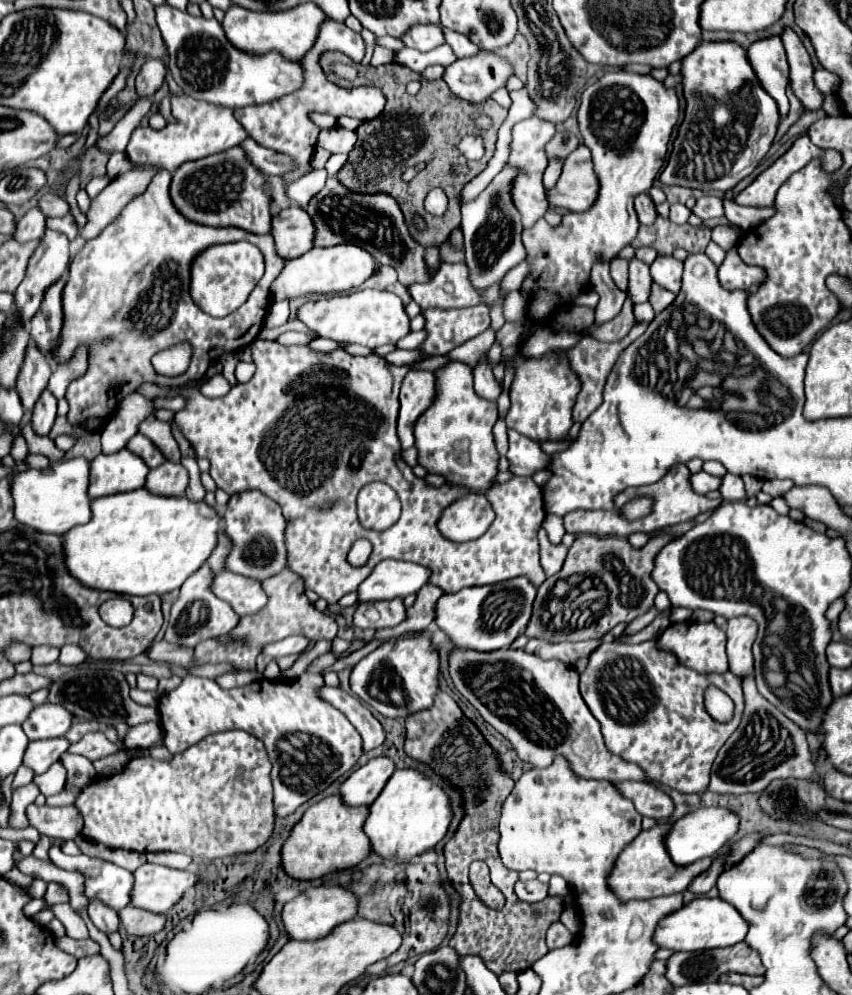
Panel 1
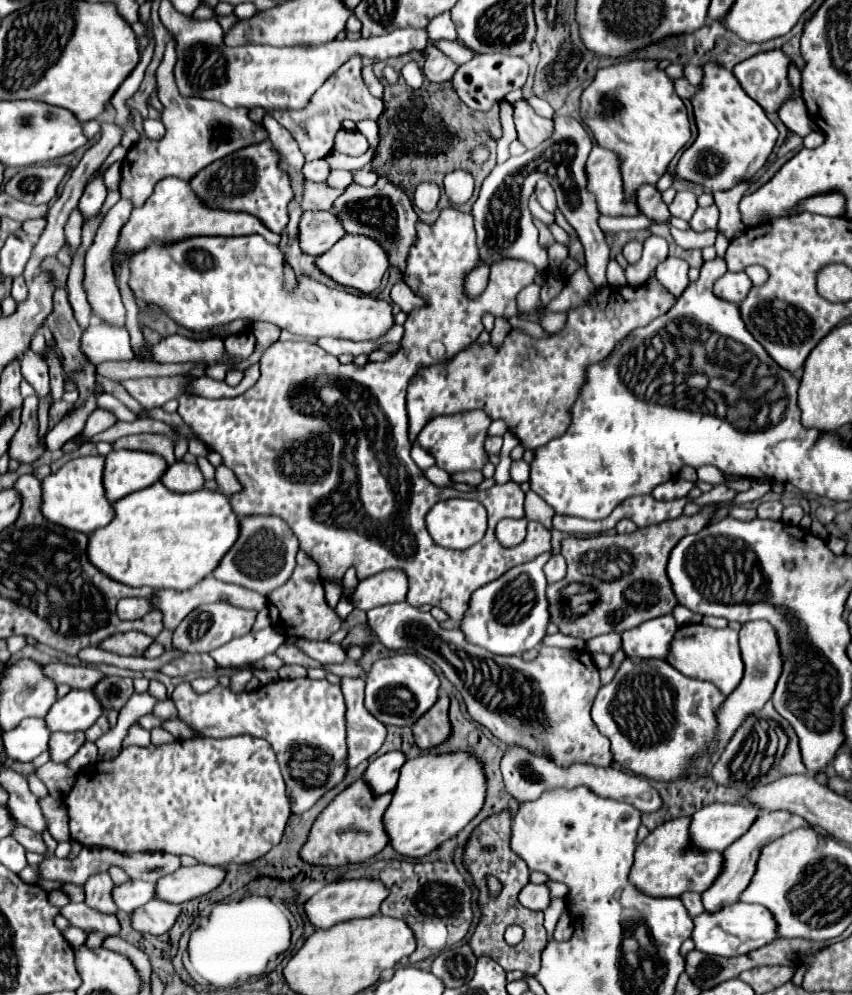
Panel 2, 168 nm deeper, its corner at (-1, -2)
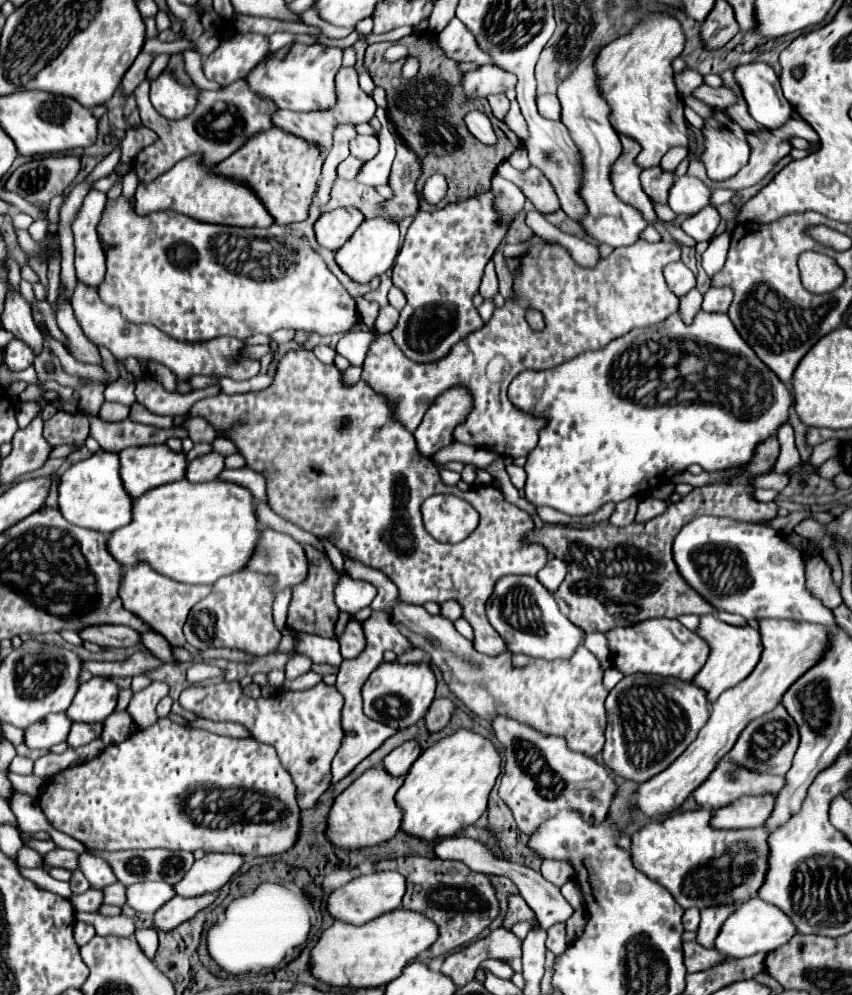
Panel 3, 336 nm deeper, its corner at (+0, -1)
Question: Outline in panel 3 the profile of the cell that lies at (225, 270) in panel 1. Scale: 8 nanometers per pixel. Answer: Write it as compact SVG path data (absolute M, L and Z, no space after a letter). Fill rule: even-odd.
M123 198L115 200L115 202L107 202L103 218L97 226L99 236L103 238L105 244L113 244L113 250L107 250L107 274L105 280L99 284L99 294L103 300L107 300L109 304L119 306L119 310L123 312L123 316L135 324L153 324L159 330L163 330L165 334L169 334L175 340L185 340L185 342L199 342L199 340L213 340L217 336L235 336L239 340L253 336L253 334L271 334L279 328L289 328L289 330L303 330L307 334L321 334L321 336L331 336L331 334L343 334L349 332L351 328L355 328L357 324L363 322L363 316L359 314L357 308L357 300L343 288L343 284L331 274L331 270L325 266L325 262L321 260L321 256L317 252L311 250L309 242L305 240L301 230L293 230L291 226L279 226L273 224L267 230L257 230L257 228L233 228L233 226L219 226L219 224L205 224L205 222L197 222L193 218L187 218L183 214L165 210L165 212L155 212L149 214L145 218L137 216L131 208L131 204ZM247 256L255 256L251 258L253 264L253 276L247 276Z

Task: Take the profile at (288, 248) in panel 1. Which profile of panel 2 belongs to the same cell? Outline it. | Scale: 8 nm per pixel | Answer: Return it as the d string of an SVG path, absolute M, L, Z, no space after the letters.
M306 211L300 221L300 247L308 255L322 255L346 235L330 211Z

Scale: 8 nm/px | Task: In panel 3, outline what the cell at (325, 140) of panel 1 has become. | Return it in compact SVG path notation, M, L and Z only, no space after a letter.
M355 136L349 148L351 148L351 156L359 160L371 160L379 152L379 142L377 136Z

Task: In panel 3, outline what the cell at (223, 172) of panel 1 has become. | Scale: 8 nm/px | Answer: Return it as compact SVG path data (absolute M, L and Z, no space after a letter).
M273 126L245 142L235 154L219 162L213 168L213 172L223 178L245 182L263 202L263 206L275 218L275 222L285 226L307 218L307 210L313 200L321 166L323 166L321 150L315 150L315 146L309 146L309 142L303 142L301 138L295 138L293 134L287 134Z

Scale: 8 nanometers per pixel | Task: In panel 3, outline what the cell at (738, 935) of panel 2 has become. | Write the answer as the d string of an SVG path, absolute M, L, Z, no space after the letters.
M753 896L745 900L721 926L717 938L715 938L715 950L719 950L723 956L731 958L745 958L757 952L773 952L775 948L789 942L789 938L795 934L793 922L773 904L763 902L761 898Z

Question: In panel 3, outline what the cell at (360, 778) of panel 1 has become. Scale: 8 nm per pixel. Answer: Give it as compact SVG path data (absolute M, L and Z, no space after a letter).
M415 740L403 742L401 746L397 746L395 750L391 750L385 758L383 758L383 768L387 774L399 778L405 776L411 768L411 764L417 760L417 756L421 754L421 748Z

